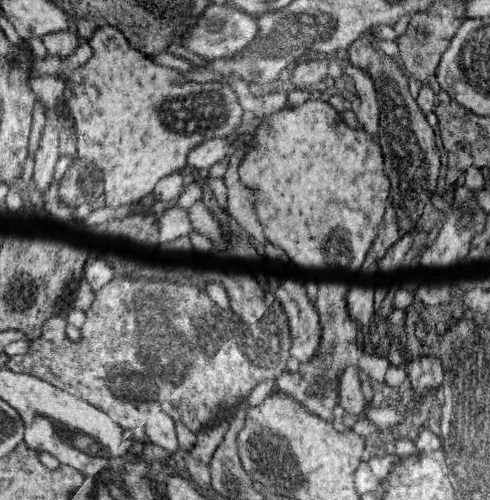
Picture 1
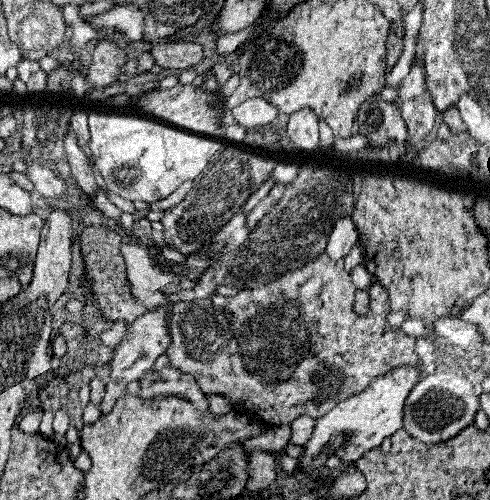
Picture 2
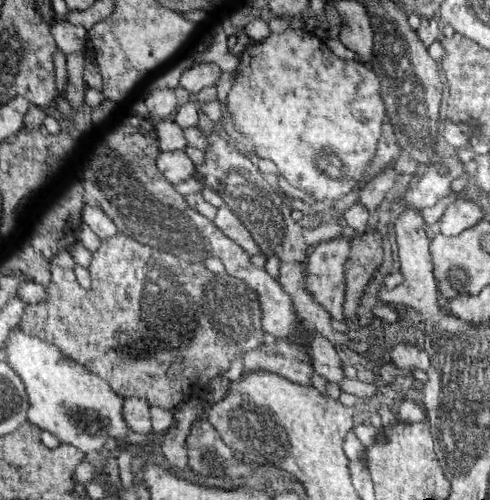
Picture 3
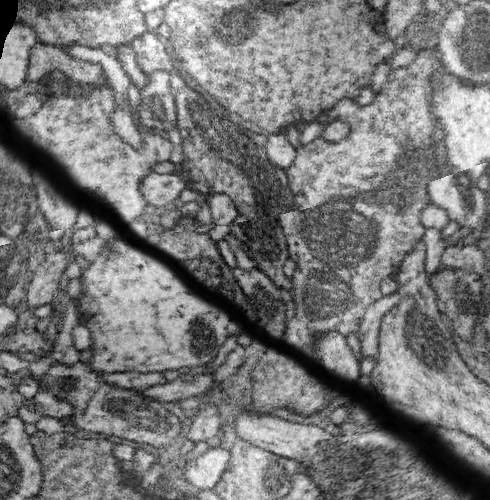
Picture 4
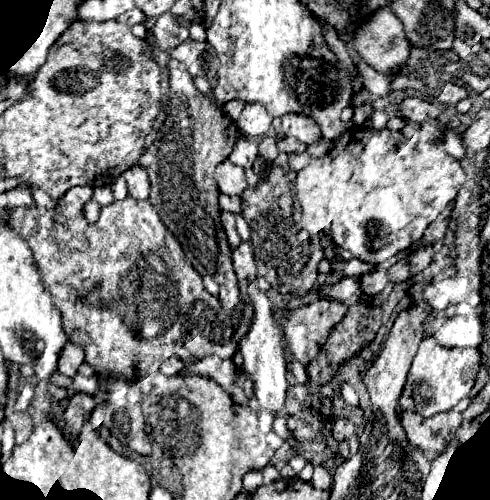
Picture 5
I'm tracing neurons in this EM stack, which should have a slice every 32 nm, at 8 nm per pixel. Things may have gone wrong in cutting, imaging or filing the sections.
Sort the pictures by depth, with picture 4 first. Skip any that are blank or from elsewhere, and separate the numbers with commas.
4, 2, 5, 3, 1

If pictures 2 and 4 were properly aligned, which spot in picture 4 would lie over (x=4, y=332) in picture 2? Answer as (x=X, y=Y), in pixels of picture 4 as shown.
(x=355, y=482)

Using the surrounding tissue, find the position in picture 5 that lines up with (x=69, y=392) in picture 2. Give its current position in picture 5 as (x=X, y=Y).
(x=304, y=437)

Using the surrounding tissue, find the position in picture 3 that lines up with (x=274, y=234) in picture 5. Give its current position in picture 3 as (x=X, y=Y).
(x=241, y=184)

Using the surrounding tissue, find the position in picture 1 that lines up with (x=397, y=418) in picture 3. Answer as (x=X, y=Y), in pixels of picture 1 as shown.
(x=412, y=445)

